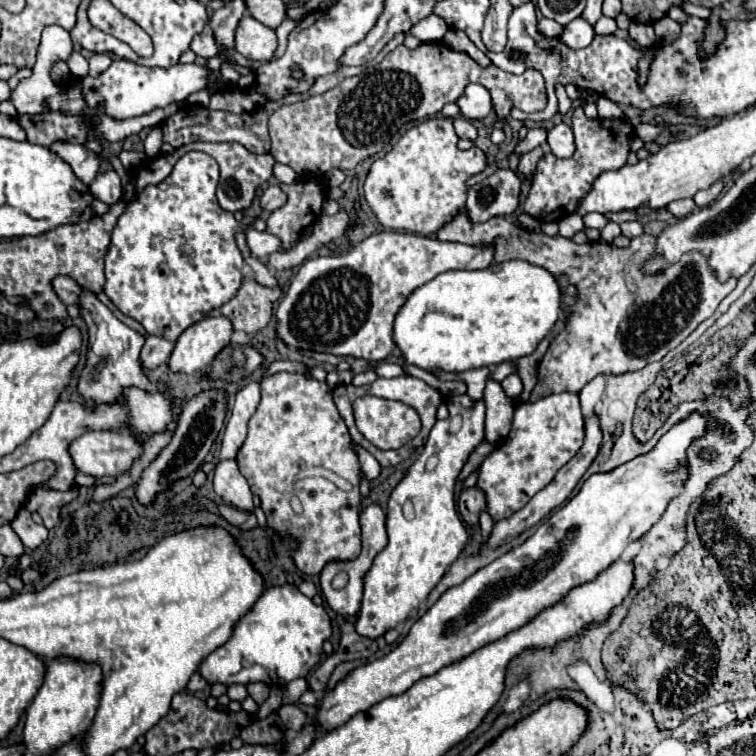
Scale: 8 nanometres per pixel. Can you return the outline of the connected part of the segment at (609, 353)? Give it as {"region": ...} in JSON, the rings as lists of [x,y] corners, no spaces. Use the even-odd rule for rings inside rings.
{"region":[[[459,211],[453,221],[437,231],[437,237],[441,241],[461,241],[467,245],[493,243],[495,263],[523,259],[551,271],[561,287],[567,283],[577,287],[579,295],[567,327],[553,339],[549,351],[539,363],[539,377],[543,379],[541,385],[545,385],[545,393],[537,393],[539,389],[535,387],[531,401],[549,393],[577,393],[601,373],[621,375],[633,369],[643,369],[647,363],[661,361],[689,333],[693,333],[701,321],[711,317],[719,301],[737,285],[735,277],[719,281],[715,271],[709,267],[707,257],[699,251],[685,253],[677,263],[661,273],[645,275],[641,267],[655,255],[657,243],[657,237],[647,233],[633,237],[625,249],[601,241],[577,245],[565,237],[549,237],[545,233],[521,229],[503,217],[493,217],[485,223],[473,225],[465,213]]]}

